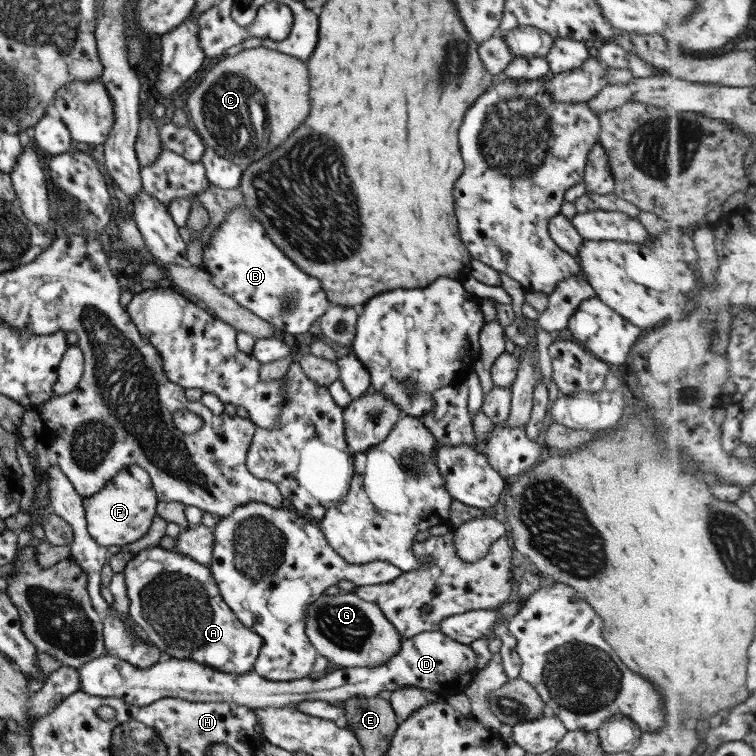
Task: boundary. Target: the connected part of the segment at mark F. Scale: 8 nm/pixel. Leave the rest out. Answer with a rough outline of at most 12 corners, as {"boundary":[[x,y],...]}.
{"boundary":[[124,466],[83,497],[87,533],[104,547],[147,533],[151,479]]}

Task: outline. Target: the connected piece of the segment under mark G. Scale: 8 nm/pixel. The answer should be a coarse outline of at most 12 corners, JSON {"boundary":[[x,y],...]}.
{"boundary":[[354,592],[305,607],[305,635],[336,668],[388,661],[401,637]]}

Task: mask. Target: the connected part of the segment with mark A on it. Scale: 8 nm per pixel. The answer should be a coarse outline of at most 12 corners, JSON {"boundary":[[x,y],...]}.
{"boundary":[[157,544],[122,575],[164,657],[253,670],[208,566]]}

